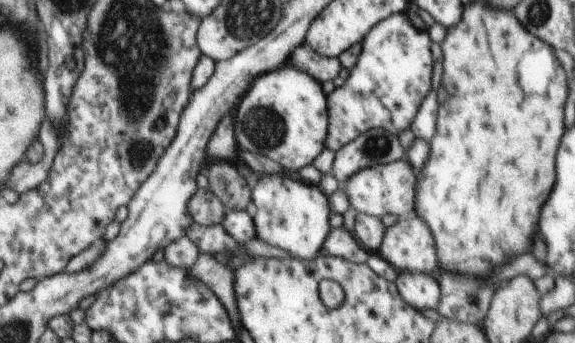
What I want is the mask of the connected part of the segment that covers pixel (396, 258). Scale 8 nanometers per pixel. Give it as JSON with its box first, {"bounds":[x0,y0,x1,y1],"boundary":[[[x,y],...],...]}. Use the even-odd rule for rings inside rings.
{"bounds":[377,214,439,274],"boundary":[[[417,214],[387,227],[377,253],[398,272],[436,274],[439,271],[433,233]]]}

